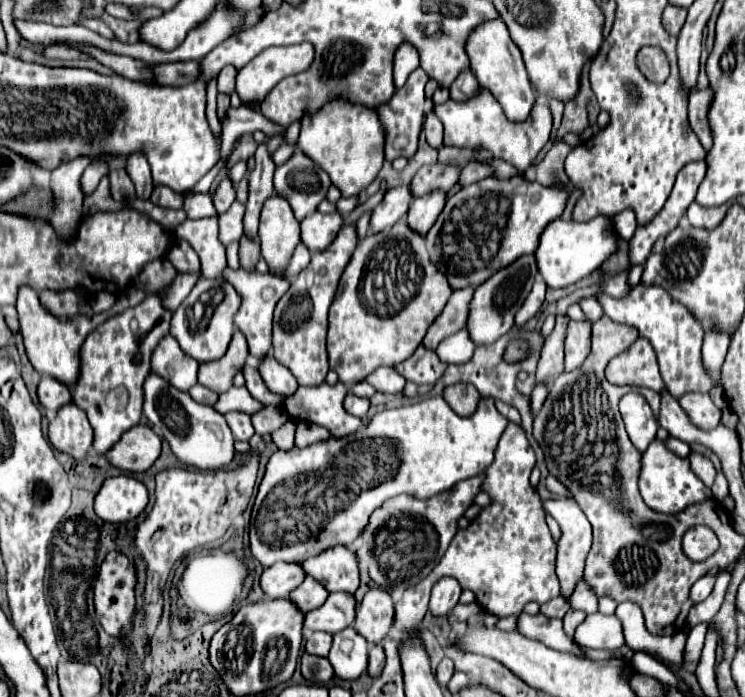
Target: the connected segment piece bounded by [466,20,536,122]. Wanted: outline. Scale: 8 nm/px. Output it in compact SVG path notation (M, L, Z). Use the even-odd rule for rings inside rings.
M492 20L478 26L478 30L474 30L468 38L466 54L470 56L472 72L476 74L480 86L486 88L498 100L506 118L510 118L510 122L524 122L536 102L536 94L532 92L522 54L518 46L512 42L506 24L502 20Z

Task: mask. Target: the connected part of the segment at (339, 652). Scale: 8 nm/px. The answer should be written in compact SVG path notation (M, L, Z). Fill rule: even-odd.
M348 626L334 634L328 660L332 662L336 676L356 680L368 666L368 642L354 630L354 626Z

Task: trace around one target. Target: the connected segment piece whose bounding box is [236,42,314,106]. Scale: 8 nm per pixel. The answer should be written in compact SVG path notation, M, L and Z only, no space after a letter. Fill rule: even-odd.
M303 42L298 45L289 47L277 47L266 48L262 54L258 54L252 62L248 62L236 76L236 92L242 100L244 106L248 104L260 104L266 94L282 80L286 78L288 74L298 74L298 72L304 72L306 66L312 64L312 56L314 56L314 48L308 42Z

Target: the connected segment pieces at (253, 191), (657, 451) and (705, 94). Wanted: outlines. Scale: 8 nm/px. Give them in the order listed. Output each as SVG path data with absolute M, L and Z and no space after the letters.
M260 144L256 154L256 166L248 174L248 202L246 202L246 214L244 214L244 234L250 238L258 238L258 218L264 202L274 196L274 162L270 154L266 152L266 144Z
M654 440L648 450L642 456L642 472L640 472L640 494L648 508L660 514L678 514L686 506L702 502L710 496L710 490L704 486L704 482L690 470L690 462L686 458L676 456L670 452L664 442Z
M712 88L696 90L690 94L690 104L688 104L690 128L696 132L696 136L700 138L706 152L712 148L712 130L708 124L708 110L710 110L712 96L714 96Z

